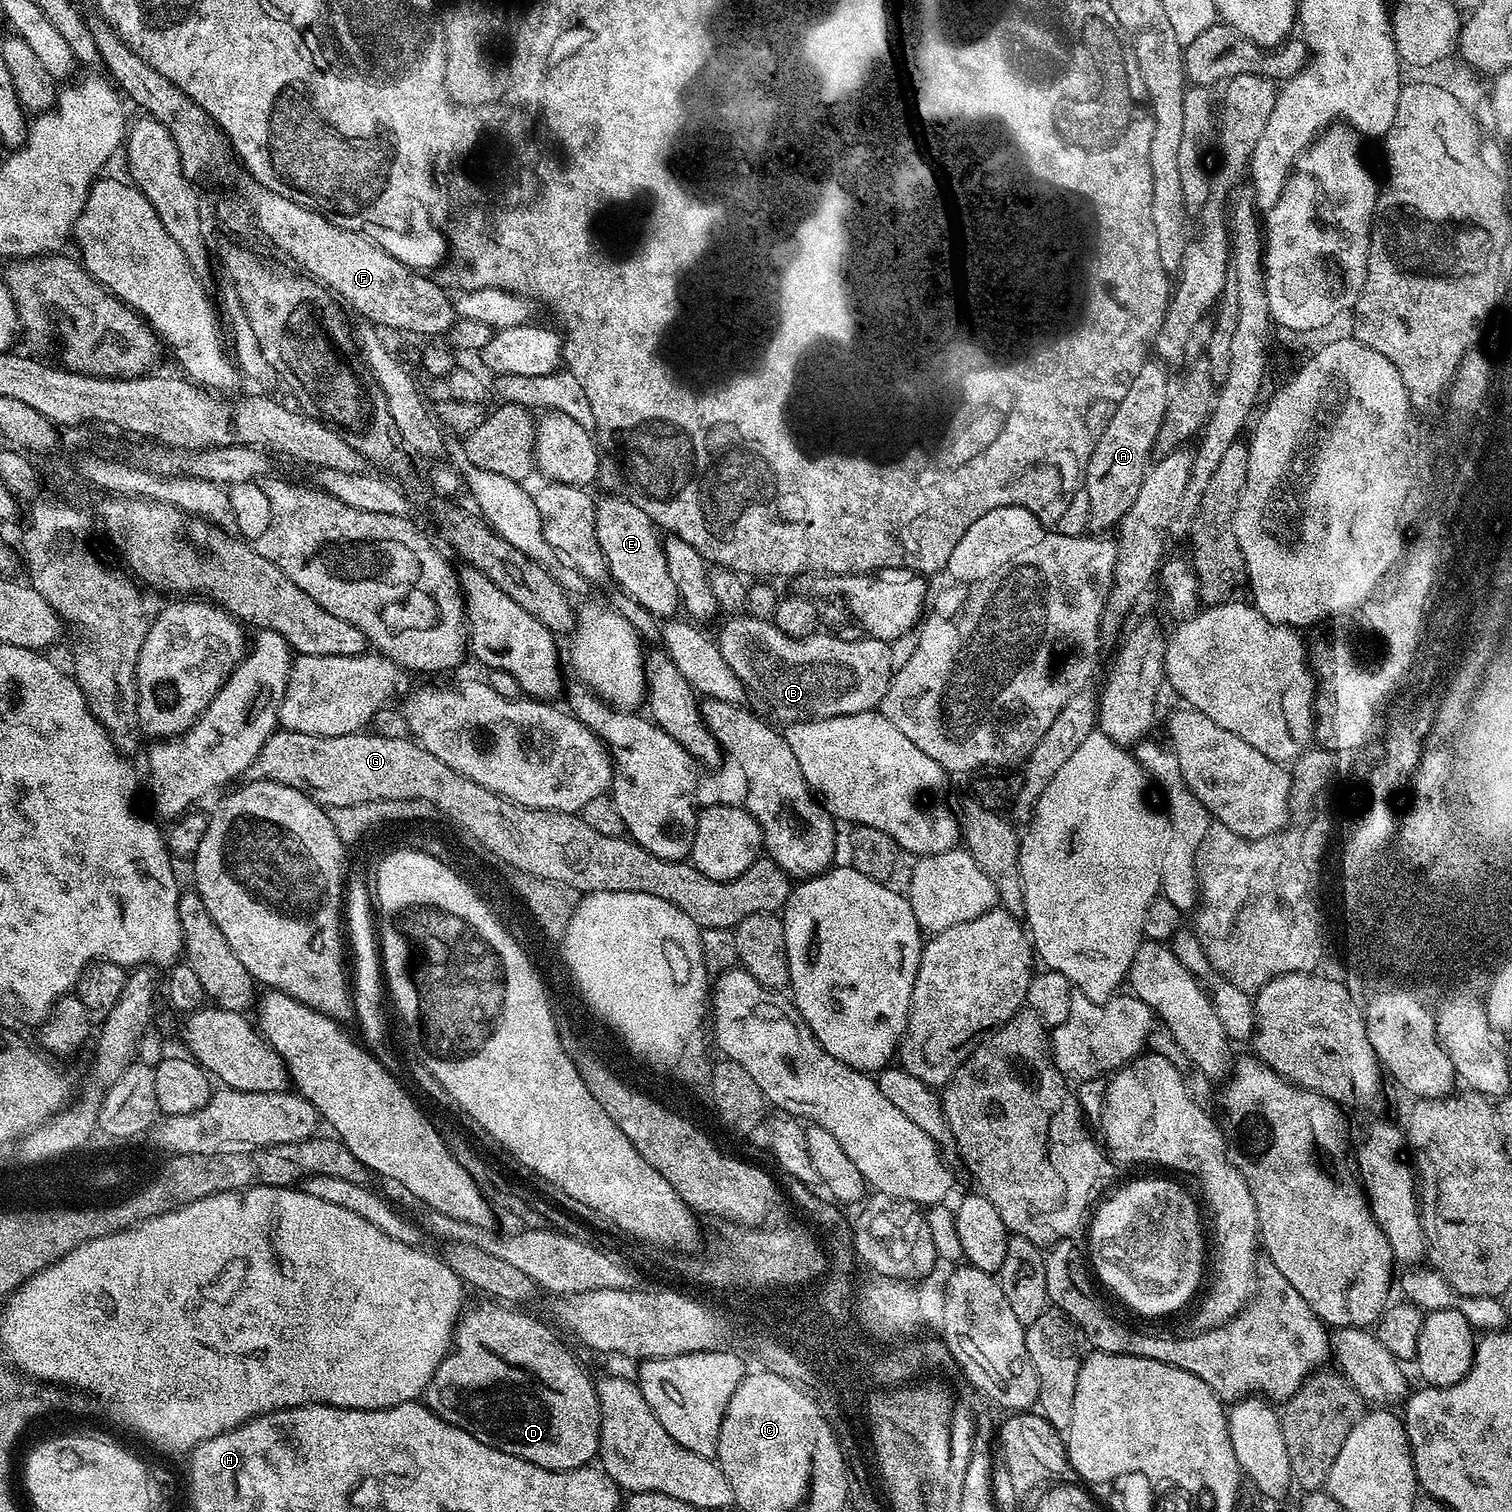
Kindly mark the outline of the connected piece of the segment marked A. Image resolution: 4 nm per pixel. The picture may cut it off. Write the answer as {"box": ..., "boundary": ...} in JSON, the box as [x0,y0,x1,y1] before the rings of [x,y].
{"box":[1082,362,1170,529],"boundary":[[[1145,362],[1142,370],[1138,370],[1138,378],[1134,378],[1130,390],[1126,390],[1126,398],[1118,402],[1118,410],[1109,415],[1106,430],[1102,430],[1102,438],[1098,438],[1094,454],[1090,454],[1082,491],[1090,494],[1090,524],[1093,529],[1115,529],[1119,525],[1130,506],[1134,506],[1134,498],[1138,498],[1138,490],[1142,487],[1142,478],[1148,473],[1153,459],[1152,447],[1157,447],[1160,438],[1170,387],[1169,369],[1163,363],[1152,363]]]}

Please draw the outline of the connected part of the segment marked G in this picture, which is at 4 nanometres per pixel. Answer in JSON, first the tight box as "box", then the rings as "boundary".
{"box":[247,730,794,930],"boundary":[[[276,730],[269,737],[268,741],[259,750],[254,758],[252,765],[248,768],[247,775],[253,780],[269,780],[270,782],[278,782],[285,784],[291,788],[297,788],[300,792],[315,800],[317,804],[325,809],[337,808],[338,806],[354,806],[362,802],[374,802],[375,800],[410,800],[419,802],[425,800],[428,804],[433,804],[438,811],[444,816],[449,816],[456,824],[461,824],[482,847],[488,852],[493,852],[498,859],[504,864],[509,864],[509,869],[525,872],[531,876],[538,878],[546,878],[547,880],[557,880],[565,882],[569,880],[572,884],[577,884],[585,891],[602,891],[602,892],[641,892],[642,894],[654,894],[654,898],[662,898],[666,902],[670,902],[674,906],[678,906],[678,910],[682,910],[682,914],[686,914],[698,925],[702,930],[706,928],[731,928],[734,929],[736,924],[742,922],[744,918],[759,912],[779,913],[781,909],[787,905],[788,896],[792,893],[794,887],[793,881],[788,873],[782,870],[782,866],[778,866],[778,862],[774,862],[766,854],[757,856],[754,863],[747,868],[742,874],[738,874],[738,878],[733,880],[715,880],[714,878],[706,878],[706,874],[702,874],[691,862],[682,860],[663,860],[654,854],[650,854],[643,846],[636,843],[635,840],[627,835],[611,836],[610,834],[600,834],[598,830],[588,826],[580,814],[570,812],[547,812],[546,810],[538,810],[537,808],[524,808],[521,804],[510,802],[506,798],[502,798],[498,794],[494,794],[490,790],[486,790],[482,786],[478,786],[474,782],[470,782],[462,774],[458,774],[454,770],[450,770],[450,766],[446,766],[446,762],[442,762],[438,758],[434,758],[434,754],[430,754],[430,750],[426,750],[423,746],[416,743],[415,740],[409,738],[382,738],[371,730],[361,730],[351,732],[350,734],[342,734],[341,736],[319,736],[318,734],[298,734],[297,732],[286,732]]]}

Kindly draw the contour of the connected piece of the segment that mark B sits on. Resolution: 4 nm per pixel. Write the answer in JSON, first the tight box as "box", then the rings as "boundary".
{"box":[714,614,893,722],"boundary":[[[751,614],[743,615],[729,615],[726,622],[720,628],[720,633],[714,636],[714,641],[720,652],[726,660],[726,666],[730,668],[737,675],[737,678],[744,684],[745,689],[749,693],[752,692],[777,716],[778,719],[784,720],[783,722],[801,721],[801,720],[816,720],[834,718],[840,715],[852,715],[859,712],[871,712],[879,705],[881,698],[886,694],[888,684],[892,680],[893,669],[891,666],[891,650],[889,648],[889,641],[887,640],[874,640],[871,638],[863,638],[856,642],[844,642],[837,634],[813,634],[811,636],[787,636],[782,634],[782,630],[778,630],[778,626],[771,619],[759,620],[756,616]]]}

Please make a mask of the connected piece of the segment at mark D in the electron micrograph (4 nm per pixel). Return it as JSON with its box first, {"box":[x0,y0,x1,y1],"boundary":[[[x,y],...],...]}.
{"box":[422,1302,600,1472],"boundary":[[[484,1302],[488,1304],[476,1304],[465,1307],[460,1313],[459,1320],[456,1321],[456,1330],[452,1337],[451,1351],[448,1356],[434,1370],[434,1378],[430,1378],[428,1388],[425,1390],[422,1400],[432,1412],[436,1412],[448,1424],[458,1426],[466,1430],[478,1442],[486,1446],[494,1446],[494,1450],[502,1450],[514,1458],[522,1458],[539,1468],[554,1470],[555,1472],[565,1472],[575,1468],[587,1468],[597,1459],[600,1451],[600,1407],[596,1398],[596,1390],[593,1377],[588,1377],[580,1369],[578,1361],[572,1357],[572,1352],[543,1324],[540,1320],[535,1320],[532,1316],[527,1316],[524,1310],[517,1310],[512,1306],[505,1306],[500,1302]]]}

